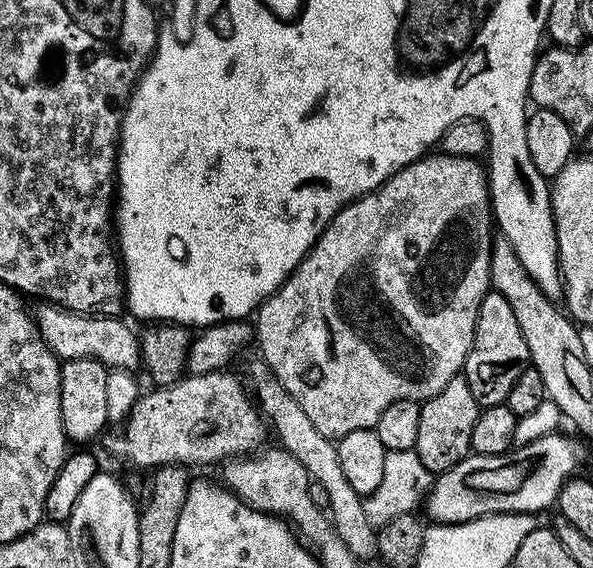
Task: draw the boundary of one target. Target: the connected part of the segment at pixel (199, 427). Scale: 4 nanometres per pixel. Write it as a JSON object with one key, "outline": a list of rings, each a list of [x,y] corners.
{"outline":[[[223,370],[209,371],[206,375],[190,373],[179,379],[173,387],[157,386],[148,393],[143,392],[133,403],[128,418],[123,422],[122,433],[109,430],[103,434],[100,443],[103,443],[110,454],[138,467],[162,467],[165,463],[218,465],[234,456],[245,456],[248,451],[246,442],[254,443],[258,439],[258,431],[254,426],[260,420],[260,415],[251,396],[246,396],[241,381],[228,373]]]}

